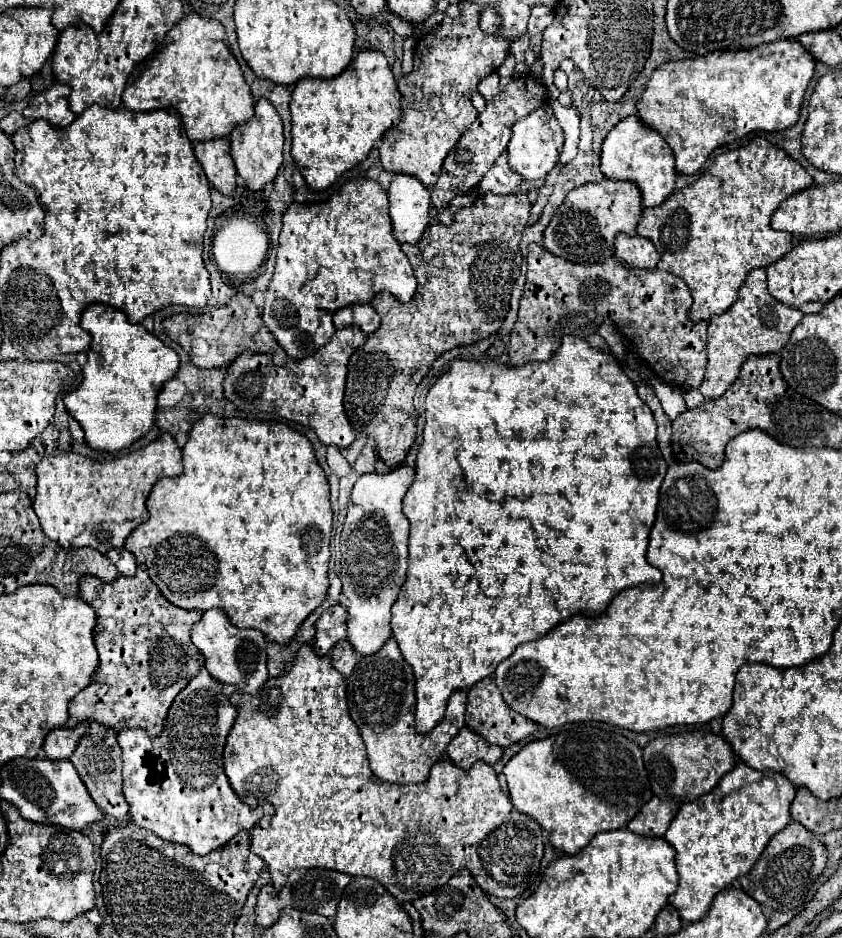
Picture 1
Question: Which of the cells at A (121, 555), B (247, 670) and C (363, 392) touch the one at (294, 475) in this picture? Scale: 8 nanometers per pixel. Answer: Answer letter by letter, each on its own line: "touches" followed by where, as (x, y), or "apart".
A: touches (132, 554)
B: touches (236, 625)
C: apart

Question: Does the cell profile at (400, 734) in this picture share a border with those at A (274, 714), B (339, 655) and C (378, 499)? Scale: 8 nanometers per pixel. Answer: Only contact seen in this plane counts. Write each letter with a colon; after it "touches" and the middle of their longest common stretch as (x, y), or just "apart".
A: touches (366, 749)
B: touches (354, 667)
C: touches (377, 651)

